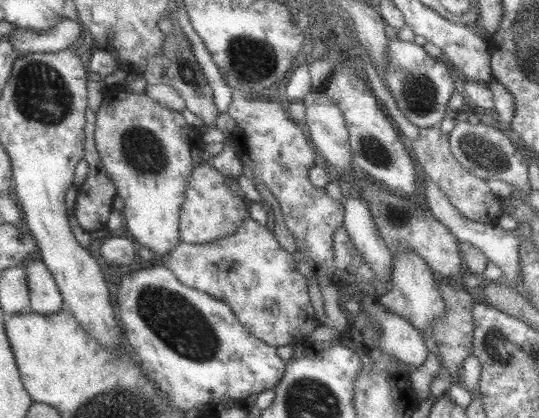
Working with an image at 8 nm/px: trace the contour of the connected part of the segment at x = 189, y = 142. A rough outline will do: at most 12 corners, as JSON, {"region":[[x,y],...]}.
{"region":[[106,91],[97,149],[125,231],[161,257],[203,163],[201,127]]}

